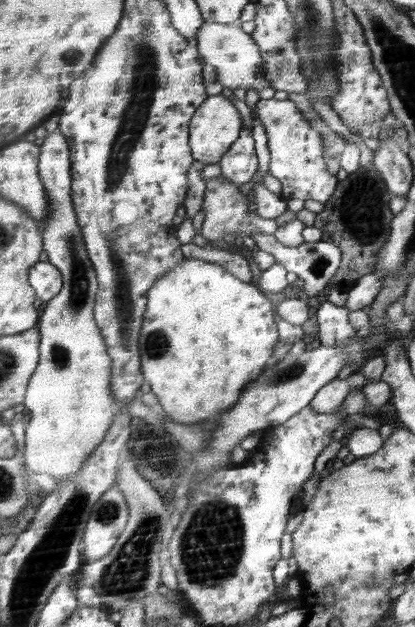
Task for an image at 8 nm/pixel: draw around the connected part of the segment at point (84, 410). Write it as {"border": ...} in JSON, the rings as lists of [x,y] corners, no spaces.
{"border":[[[58,128],[54,133],[46,137],[42,145],[42,157],[40,160],[41,178],[48,188],[48,196],[52,202],[52,209],[44,231],[45,250],[49,253],[49,260],[60,267],[64,274],[64,290],[59,296],[53,298],[47,309],[44,310],[40,325],[43,335],[41,346],[41,363],[33,376],[28,397],[24,402],[30,410],[32,418],[28,423],[25,456],[27,464],[37,474],[55,474],[57,482],[65,482],[68,478],[76,478],[78,472],[84,468],[84,464],[92,454],[96,453],[98,446],[104,444],[113,427],[113,423],[124,410],[133,416],[155,424],[165,426],[164,411],[160,407],[148,406],[140,396],[130,403],[121,402],[112,389],[114,377],[113,358],[109,354],[105,335],[102,333],[96,318],[96,305],[99,296],[100,278],[96,271],[96,264],[88,251],[84,228],[73,198],[73,173],[71,143],[65,134]]]}

